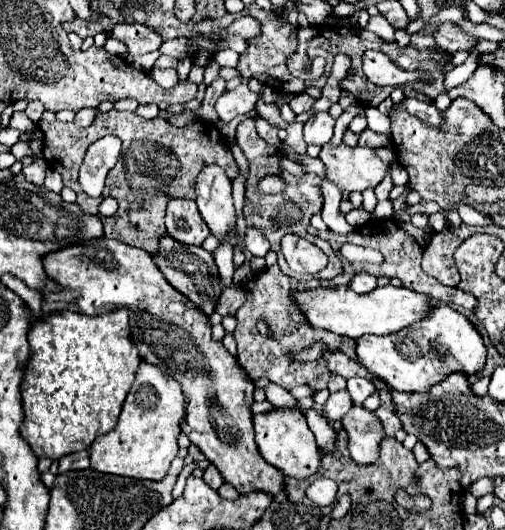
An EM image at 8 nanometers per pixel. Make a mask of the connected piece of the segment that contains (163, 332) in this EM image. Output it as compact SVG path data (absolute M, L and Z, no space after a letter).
M101 237L47 253L43 267L45 275L61 287L59 291L43 291L43 315L59 311L101 315L125 307L139 355L177 379L183 387L183 433L219 469L225 483L233 485L241 495L247 491L279 495L283 491L283 473L263 461L253 441L253 415L249 405L253 403L255 387L249 375L237 365L237 359L227 353L223 343L211 339L207 315L163 281L163 275L147 251Z

